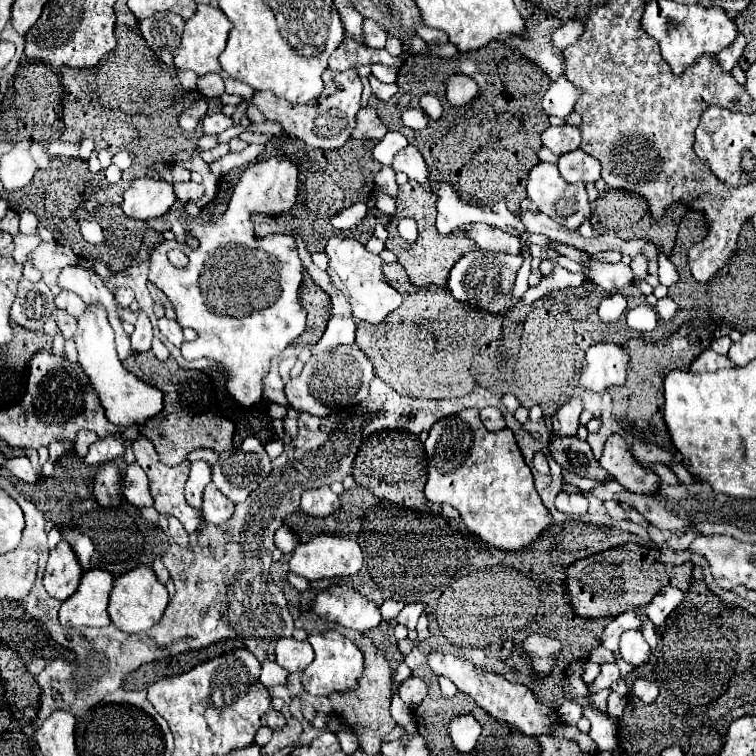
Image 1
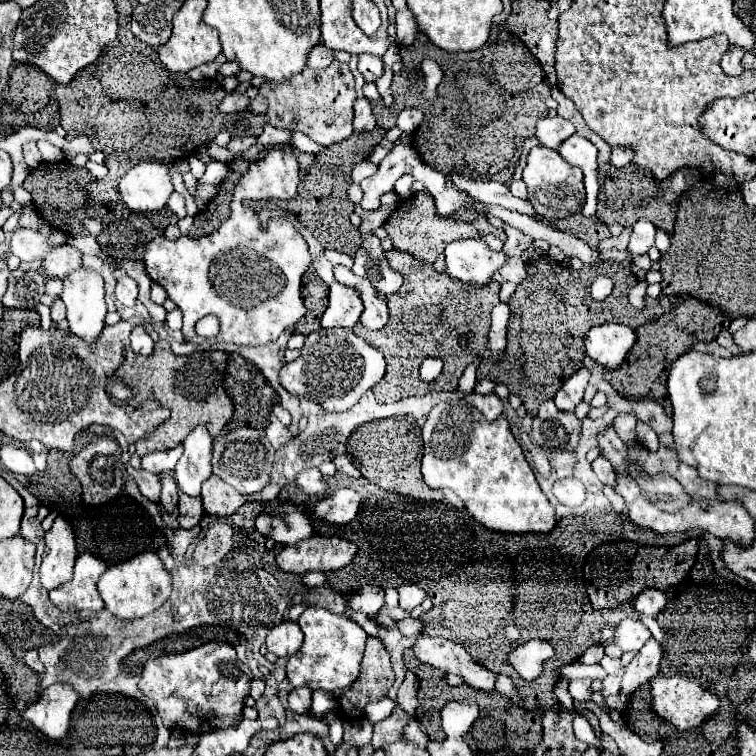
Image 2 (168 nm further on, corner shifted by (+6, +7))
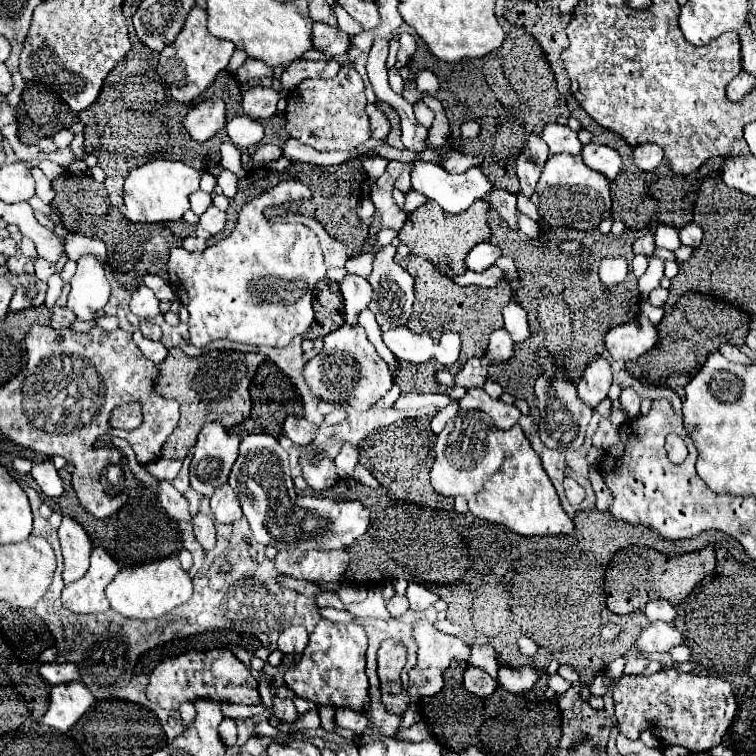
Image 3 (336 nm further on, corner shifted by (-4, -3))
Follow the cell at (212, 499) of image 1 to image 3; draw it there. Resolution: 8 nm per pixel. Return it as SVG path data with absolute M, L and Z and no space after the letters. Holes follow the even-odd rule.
M224 484L220 486L212 496L210 496L210 508L212 508L212 514L218 522L224 522L224 524L232 524L236 520L242 518L242 510L240 510L240 500L236 496L236 492Z

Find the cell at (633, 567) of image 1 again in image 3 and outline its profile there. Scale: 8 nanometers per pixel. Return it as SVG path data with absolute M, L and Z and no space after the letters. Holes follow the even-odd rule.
M632 544L626 556L614 558L614 566L606 572L606 610L614 614L630 614L636 610L644 610L644 606L654 598L668 598L674 606L682 604L684 598L692 592L692 588L706 578L716 566L714 546L708 544L702 550L686 552L686 554L662 554L662 550L654 550L654 546Z

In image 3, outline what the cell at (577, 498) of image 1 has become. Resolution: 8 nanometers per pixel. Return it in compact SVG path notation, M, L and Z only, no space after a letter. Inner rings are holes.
M566 478L564 480L564 488L566 488L566 498L568 498L570 504L578 504L578 502L584 500L584 488L576 480Z

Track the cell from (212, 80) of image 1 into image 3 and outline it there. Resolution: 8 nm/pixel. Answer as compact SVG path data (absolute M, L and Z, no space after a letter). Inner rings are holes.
M246 58L246 62L236 70L236 78L242 84L252 78L264 78L264 76L272 76L272 74L274 74L274 68L256 58Z

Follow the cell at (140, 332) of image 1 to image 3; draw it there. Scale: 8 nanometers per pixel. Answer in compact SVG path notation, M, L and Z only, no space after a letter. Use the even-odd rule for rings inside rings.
M140 330L134 332L134 342L136 342L138 348L142 350L142 354L144 354L146 358L150 358L154 364L160 364L160 362L166 358L166 354L168 354L168 350L164 348L162 342L154 342L154 340L144 338L144 336L140 334Z

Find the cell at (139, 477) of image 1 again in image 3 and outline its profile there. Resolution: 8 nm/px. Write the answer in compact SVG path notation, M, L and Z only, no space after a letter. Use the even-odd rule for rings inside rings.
M160 482L158 486L158 500L162 504L162 508L178 520L192 520L192 514L188 510L188 500L170 484L170 482Z

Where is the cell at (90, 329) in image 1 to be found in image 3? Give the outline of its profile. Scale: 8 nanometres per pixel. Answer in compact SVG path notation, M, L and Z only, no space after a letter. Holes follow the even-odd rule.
M94 254L78 258L76 274L72 276L68 308L76 312L80 320L92 320L96 310L102 310L110 298L110 284L102 260Z

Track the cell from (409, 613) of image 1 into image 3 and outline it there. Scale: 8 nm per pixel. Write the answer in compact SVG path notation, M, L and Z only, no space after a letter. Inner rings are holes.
M416 582L408 584L406 598L410 600L410 608L412 608L414 612L424 612L428 606L432 606L432 604L438 600L438 596L436 596L434 592L430 592L426 586L416 584Z

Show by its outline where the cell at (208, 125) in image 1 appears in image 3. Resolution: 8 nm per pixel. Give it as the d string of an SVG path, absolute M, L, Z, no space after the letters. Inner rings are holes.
M254 86L242 92L242 108L254 120L266 120L276 114L278 92L274 88Z

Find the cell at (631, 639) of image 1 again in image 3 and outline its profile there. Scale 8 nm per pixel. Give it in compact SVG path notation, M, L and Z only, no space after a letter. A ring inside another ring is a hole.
M654 622L642 630L636 642L640 646L640 652L646 652L646 654L668 652L674 646L680 646L684 642L684 634L678 628L674 628L672 624Z

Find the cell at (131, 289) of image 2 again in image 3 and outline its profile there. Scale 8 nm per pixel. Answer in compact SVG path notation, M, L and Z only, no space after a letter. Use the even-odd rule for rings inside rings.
M138 286L138 290L132 294L132 300L130 300L130 310L142 318L142 320L152 320L154 316L160 314L160 308L158 308L158 298L154 296L154 292L146 286Z

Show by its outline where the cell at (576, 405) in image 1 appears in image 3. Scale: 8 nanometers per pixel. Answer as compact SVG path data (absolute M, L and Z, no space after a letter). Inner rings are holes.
M594 356L578 382L578 396L588 406L596 408L608 396L610 386L612 386L610 364L602 356Z

